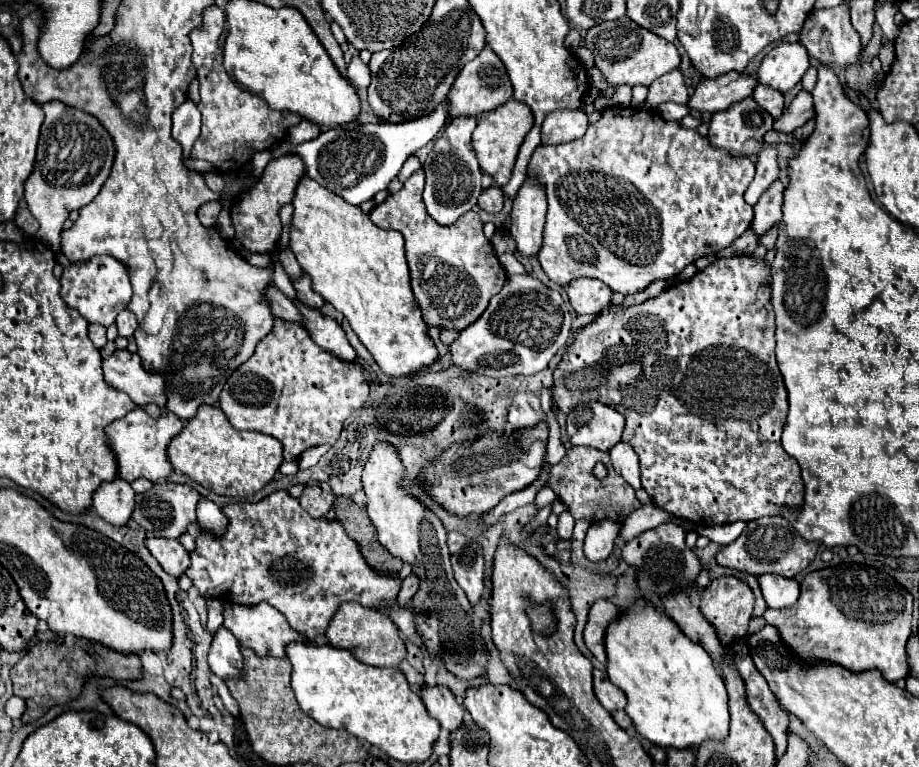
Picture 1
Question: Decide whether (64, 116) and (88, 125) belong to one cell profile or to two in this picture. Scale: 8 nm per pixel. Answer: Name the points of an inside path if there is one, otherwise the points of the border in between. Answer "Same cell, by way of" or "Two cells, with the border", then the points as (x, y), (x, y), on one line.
Same cell, by way of (78, 119)

